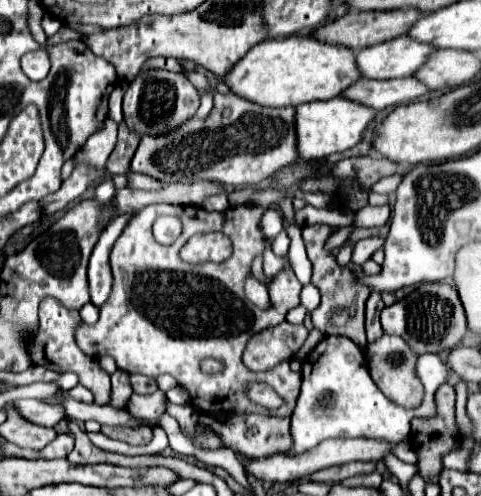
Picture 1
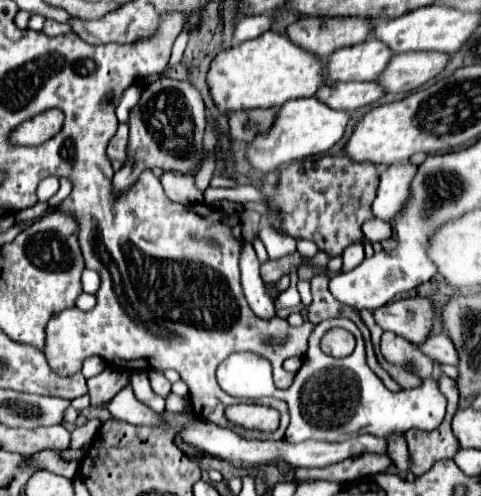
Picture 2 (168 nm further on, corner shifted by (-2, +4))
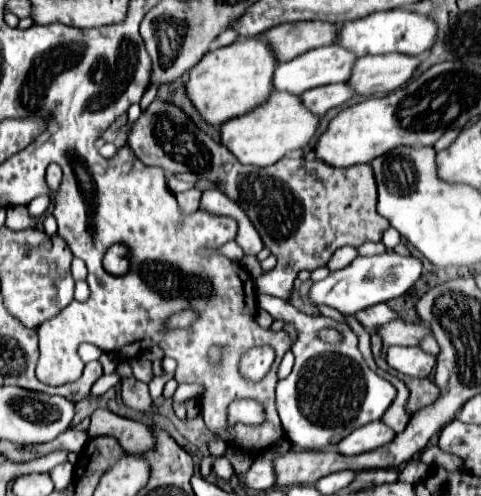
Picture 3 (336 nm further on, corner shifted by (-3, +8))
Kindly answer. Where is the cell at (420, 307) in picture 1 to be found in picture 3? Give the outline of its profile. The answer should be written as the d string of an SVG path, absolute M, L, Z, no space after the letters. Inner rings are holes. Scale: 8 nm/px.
M376 304L376 306L370 308L370 310L362 310L362 312L356 314L356 318L358 318L360 324L366 326L366 328L378 328L380 324L388 324L388 322L392 322L392 320L400 320L398 312L390 310L386 304Z

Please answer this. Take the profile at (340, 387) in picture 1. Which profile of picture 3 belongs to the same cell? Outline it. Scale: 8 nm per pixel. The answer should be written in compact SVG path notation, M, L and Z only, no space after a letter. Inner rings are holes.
M258 296L258 306L270 312L274 320L294 322L298 330L298 338L292 348L296 364L290 376L280 380L276 390L282 428L294 446L302 450L326 450L336 446L352 430L376 422L384 416L386 408L390 408L396 398L396 390L388 384L388 380L380 378L368 368L358 350L358 336L346 322L336 322L324 316L306 316L292 304L274 296ZM326 326L340 330L344 340L340 344L320 342L316 332Z

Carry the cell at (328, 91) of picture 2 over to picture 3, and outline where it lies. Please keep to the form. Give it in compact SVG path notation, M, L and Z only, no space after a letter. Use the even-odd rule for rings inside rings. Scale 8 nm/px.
M326 84L312 88L310 92L304 92L300 98L314 114L324 116L328 110L336 106L344 106L354 94L356 92L350 84Z

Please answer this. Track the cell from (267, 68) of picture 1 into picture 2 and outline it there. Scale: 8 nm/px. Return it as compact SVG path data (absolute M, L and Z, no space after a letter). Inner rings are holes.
M265 32L259 38L219 52L207 70L211 98L223 114L253 108L275 108L293 98L313 96L323 80L325 66L321 60L275 32Z

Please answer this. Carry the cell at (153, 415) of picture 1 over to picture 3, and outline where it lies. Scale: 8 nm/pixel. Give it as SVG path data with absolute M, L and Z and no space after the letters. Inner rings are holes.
M96 410L92 414L88 436L114 436L130 454L148 452L154 448L154 436L146 424L121 417L110 410Z

